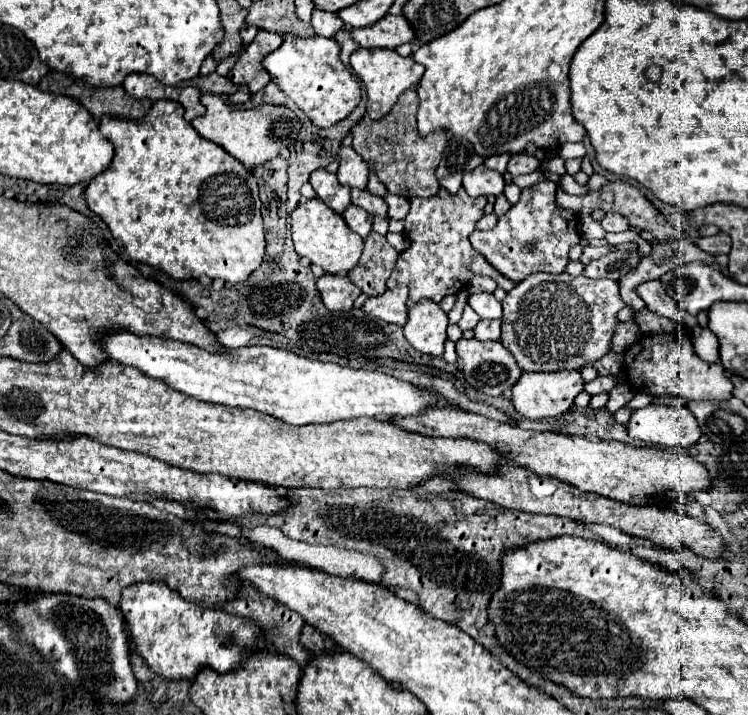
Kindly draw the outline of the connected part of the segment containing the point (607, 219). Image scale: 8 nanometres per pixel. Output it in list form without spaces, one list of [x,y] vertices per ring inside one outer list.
[[[606,214],[602,220],[602,226],[606,232],[624,232],[630,228],[628,220],[622,214]]]

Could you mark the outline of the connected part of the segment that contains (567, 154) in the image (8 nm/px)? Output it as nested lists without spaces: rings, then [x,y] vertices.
[[[566,144],[560,148],[560,156],[564,160],[568,158],[584,158],[584,146],[582,144]]]

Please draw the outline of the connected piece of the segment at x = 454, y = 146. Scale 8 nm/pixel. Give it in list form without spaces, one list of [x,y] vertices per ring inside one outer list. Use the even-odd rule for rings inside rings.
[[[464,138],[450,140],[450,144],[444,150],[444,158],[436,170],[440,186],[444,186],[450,194],[456,194],[458,188],[462,186],[464,172],[474,170],[482,162],[484,158],[472,150],[468,140]]]

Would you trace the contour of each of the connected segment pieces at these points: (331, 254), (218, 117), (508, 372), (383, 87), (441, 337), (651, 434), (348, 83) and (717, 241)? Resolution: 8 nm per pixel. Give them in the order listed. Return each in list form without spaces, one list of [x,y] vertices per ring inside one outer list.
[[[320,198],[302,200],[290,214],[292,218],[292,240],[298,256],[308,258],[328,274],[348,274],[362,256],[362,238],[346,228],[340,214],[330,210]]]
[[[204,94],[200,102],[206,106],[206,114],[192,120],[194,130],[202,138],[222,146],[228,154],[240,160],[248,170],[276,158],[280,148],[290,146],[290,142],[296,140],[300,132],[300,120],[286,106],[262,104],[250,110],[234,110],[220,96],[214,96],[214,94]]]
[[[462,338],[456,342],[456,354],[458,354],[458,360],[462,362],[462,374],[464,374],[466,382],[472,388],[482,390],[488,396],[506,394],[516,384],[516,380],[522,376],[522,370],[516,364],[516,360],[498,340],[496,342],[480,342],[476,338],[474,340]]]
[[[358,48],[350,56],[350,66],[366,88],[366,96],[368,96],[366,110],[372,120],[384,118],[396,104],[398,96],[408,88],[416,88],[416,84],[424,74],[424,66],[414,62],[410,56],[404,58],[396,50],[386,50],[386,48]]]
[[[420,300],[408,310],[408,322],[404,326],[406,340],[422,354],[428,356],[442,356],[444,352],[444,340],[446,340],[446,326],[448,326],[448,314],[432,300]]]
[[[650,404],[634,410],[626,428],[632,438],[654,446],[690,448],[700,438],[700,426],[686,406]]]
[[[288,34],[282,46],[262,60],[262,66],[272,76],[272,82],[296,102],[314,126],[330,128],[360,104],[360,86],[342,64],[340,46],[332,38],[296,38]]]
[[[720,232],[716,236],[710,236],[710,238],[698,238],[696,240],[696,246],[702,248],[704,252],[716,256],[716,254],[728,254],[730,252],[730,246],[732,246],[732,240],[728,234]]]

